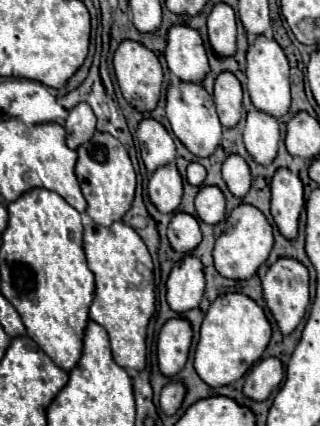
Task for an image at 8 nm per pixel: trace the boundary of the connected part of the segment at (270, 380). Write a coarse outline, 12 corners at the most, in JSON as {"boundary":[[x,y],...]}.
{"boundary":[[276,356],[262,358],[244,382],[244,396],[266,400],[284,376]]}

